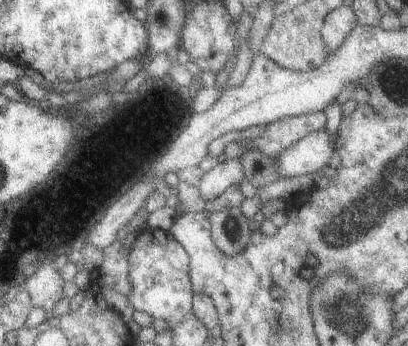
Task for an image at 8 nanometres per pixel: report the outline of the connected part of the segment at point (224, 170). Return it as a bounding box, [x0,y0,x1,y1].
[197,153,245,200]

